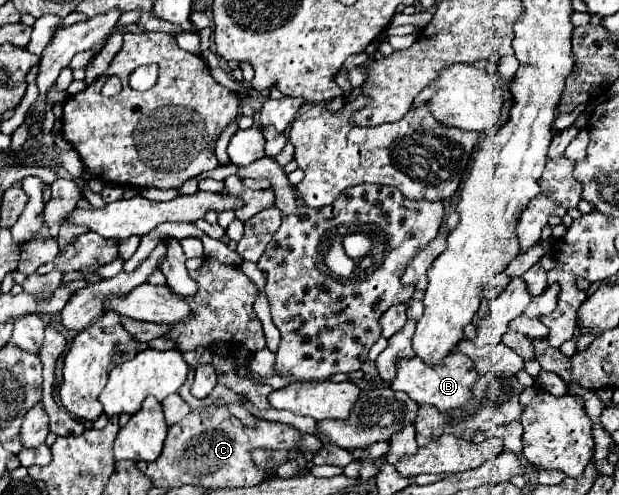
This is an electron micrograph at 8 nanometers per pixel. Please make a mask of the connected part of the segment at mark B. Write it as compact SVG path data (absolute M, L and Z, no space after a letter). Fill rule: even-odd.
M461 352L447 354L441 360L441 366L435 366L435 368L421 362L421 358L413 356L413 358L405 358L405 360L401 358L401 362L397 362L397 376L391 382L391 388L409 394L409 398L415 400L417 404L433 404L441 412L447 412L451 408L459 408L469 402L471 386L477 382L477 378L479 378L479 374L473 366L473 360Z

